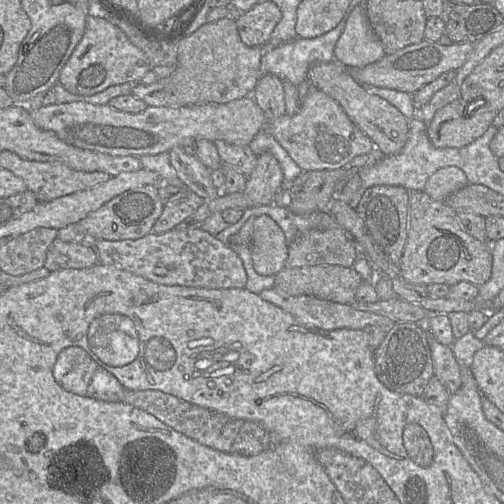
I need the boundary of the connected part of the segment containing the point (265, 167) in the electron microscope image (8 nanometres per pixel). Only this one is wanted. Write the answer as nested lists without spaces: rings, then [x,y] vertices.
[[[268,152],[258,155],[256,166],[247,177],[243,191],[248,199],[248,207],[276,203],[283,187],[283,172],[278,160]]]

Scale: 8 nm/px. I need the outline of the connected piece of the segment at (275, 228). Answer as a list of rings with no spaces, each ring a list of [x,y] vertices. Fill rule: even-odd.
[[[268,215],[253,222],[251,258],[255,271],[263,276],[275,276],[285,267],[288,244],[280,226]]]

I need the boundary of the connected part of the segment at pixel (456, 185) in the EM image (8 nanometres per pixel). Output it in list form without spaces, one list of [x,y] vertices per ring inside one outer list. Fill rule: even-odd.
[[[455,166],[443,167],[435,171],[427,180],[424,192],[432,199],[446,199],[468,184],[465,173]]]

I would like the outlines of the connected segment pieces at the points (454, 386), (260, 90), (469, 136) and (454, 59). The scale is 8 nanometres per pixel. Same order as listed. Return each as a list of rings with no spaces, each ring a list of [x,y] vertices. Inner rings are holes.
[[[429,334],[429,345],[433,361],[433,375],[442,383],[449,394],[455,393],[462,384],[460,364],[451,346],[441,344]]]
[[[262,75],[252,96],[268,120],[275,120],[286,114],[283,82],[276,75]]]
[[[461,99],[439,109],[427,124],[427,135],[437,148],[461,148],[482,136],[497,113]]]
[[[422,40],[406,46],[393,54],[385,55],[379,61],[361,68],[348,68],[350,74],[362,85],[388,88],[413,94],[441,74],[457,71],[471,54],[475,43],[462,42],[442,45],[438,42]]]

